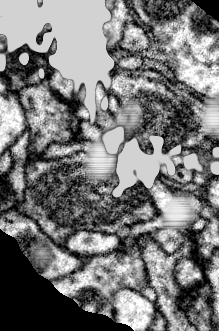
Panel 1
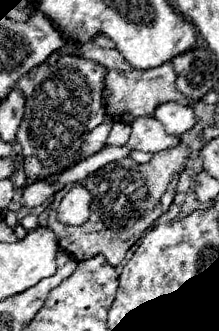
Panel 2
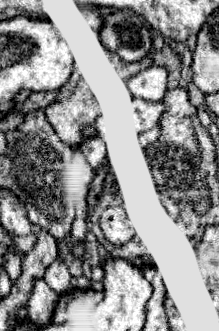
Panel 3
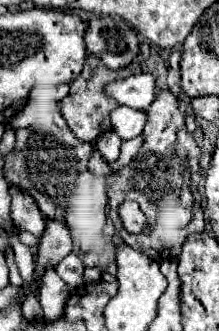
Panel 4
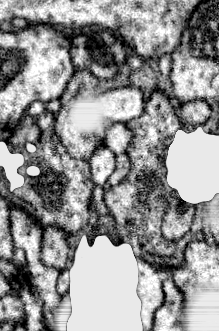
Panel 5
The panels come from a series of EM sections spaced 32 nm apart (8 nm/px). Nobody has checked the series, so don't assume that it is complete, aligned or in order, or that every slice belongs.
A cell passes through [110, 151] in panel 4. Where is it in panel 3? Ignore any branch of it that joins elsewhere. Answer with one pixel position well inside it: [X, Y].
[94, 148]

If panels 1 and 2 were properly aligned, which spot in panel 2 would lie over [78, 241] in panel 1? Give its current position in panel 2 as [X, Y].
[15, 101]

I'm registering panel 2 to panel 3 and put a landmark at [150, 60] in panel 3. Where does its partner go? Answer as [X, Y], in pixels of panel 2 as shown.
[192, 104]

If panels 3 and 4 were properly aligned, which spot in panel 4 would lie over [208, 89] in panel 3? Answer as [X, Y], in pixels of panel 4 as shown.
[195, 95]

